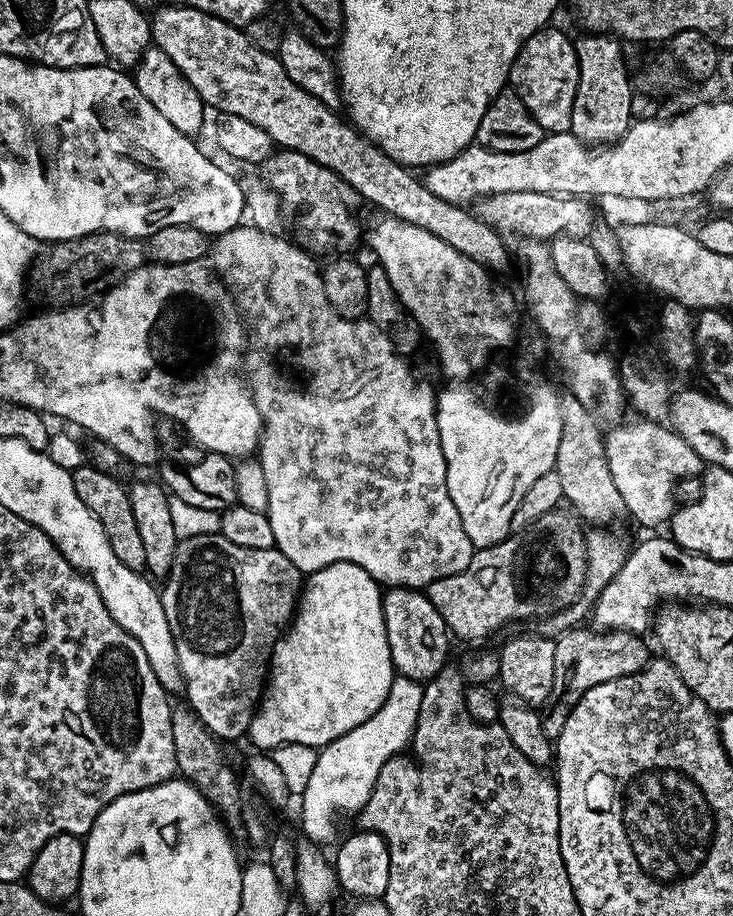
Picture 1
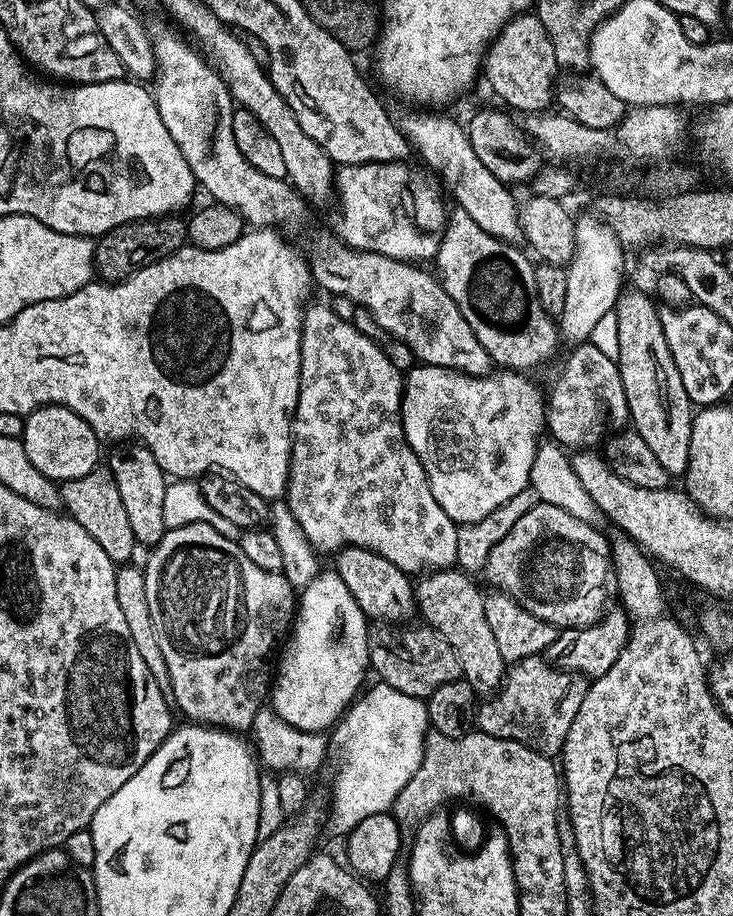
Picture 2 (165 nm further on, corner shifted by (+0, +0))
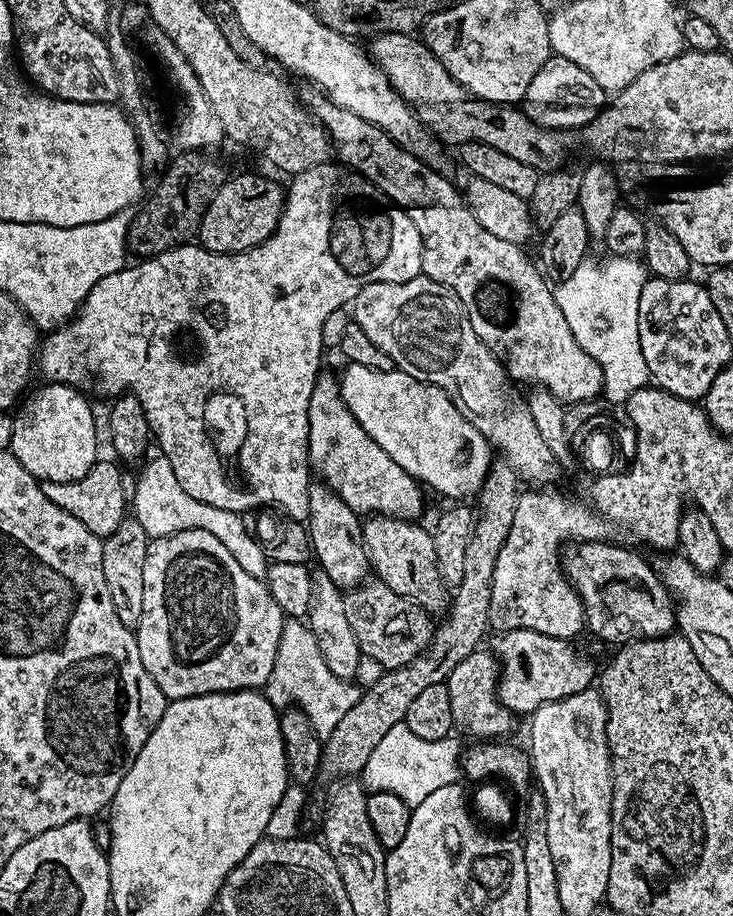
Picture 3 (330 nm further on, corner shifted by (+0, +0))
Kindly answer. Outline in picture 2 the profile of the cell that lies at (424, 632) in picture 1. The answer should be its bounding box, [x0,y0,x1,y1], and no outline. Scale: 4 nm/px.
[334,548,417,622]

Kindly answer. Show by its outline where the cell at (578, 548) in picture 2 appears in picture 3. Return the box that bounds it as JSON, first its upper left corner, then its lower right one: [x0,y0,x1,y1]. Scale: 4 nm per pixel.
[562,540,677,646]

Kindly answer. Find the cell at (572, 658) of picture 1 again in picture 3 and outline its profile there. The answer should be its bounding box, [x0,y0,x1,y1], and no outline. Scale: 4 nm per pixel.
[447,650,514,738]

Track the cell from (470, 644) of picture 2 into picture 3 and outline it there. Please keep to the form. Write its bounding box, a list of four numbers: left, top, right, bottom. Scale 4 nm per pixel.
[362,515,450,614]

